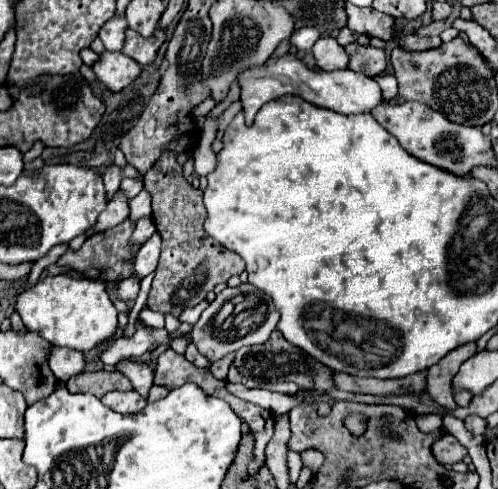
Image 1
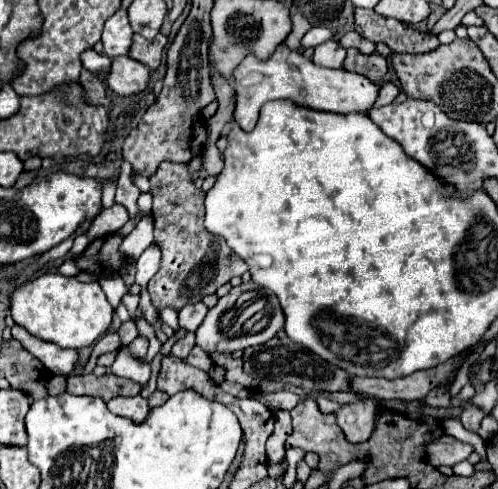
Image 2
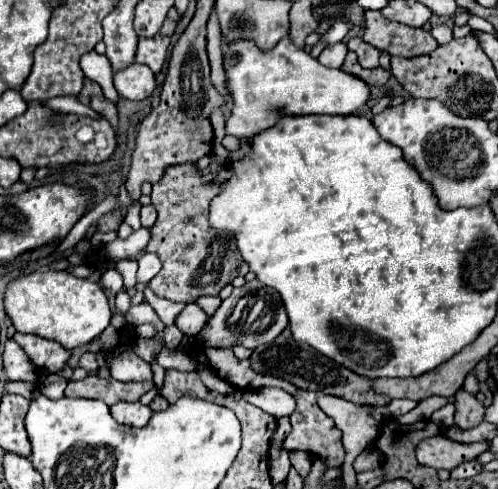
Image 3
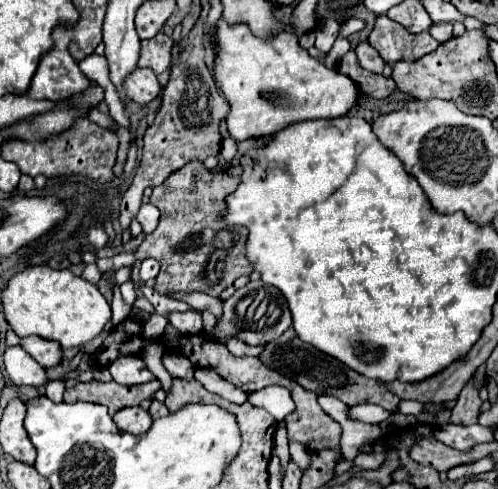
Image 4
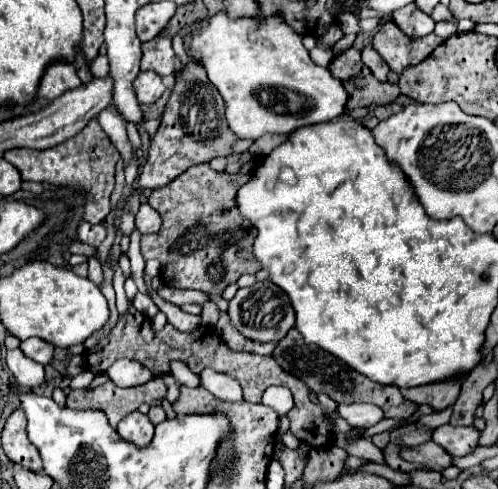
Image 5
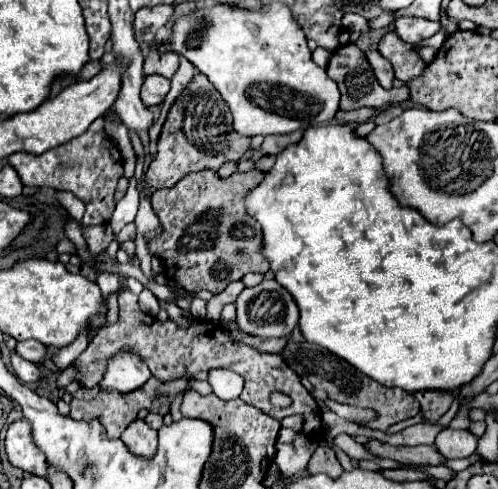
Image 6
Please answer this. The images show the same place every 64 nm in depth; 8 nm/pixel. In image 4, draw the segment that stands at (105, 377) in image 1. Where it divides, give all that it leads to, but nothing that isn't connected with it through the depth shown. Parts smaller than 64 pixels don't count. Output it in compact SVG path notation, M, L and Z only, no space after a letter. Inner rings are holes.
M114 380L112 382L86 382L76 384L74 388L68 388L64 392L64 402L92 402L92 404L104 404L110 410L110 416L118 412L120 408L138 406L142 400L152 400L154 394L160 390L158 380L150 380L140 386L120 386Z

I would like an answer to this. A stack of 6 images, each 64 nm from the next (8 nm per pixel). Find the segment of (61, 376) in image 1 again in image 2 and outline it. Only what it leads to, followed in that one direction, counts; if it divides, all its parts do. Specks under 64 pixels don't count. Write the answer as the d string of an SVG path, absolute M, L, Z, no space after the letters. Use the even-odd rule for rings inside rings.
M18 324L12 328L12 338L18 340L28 352L32 352L32 356L36 356L46 366L46 370L50 370L54 376L68 376L74 370L78 358L76 350L64 350L58 344L44 342L32 336L30 332L26 332Z

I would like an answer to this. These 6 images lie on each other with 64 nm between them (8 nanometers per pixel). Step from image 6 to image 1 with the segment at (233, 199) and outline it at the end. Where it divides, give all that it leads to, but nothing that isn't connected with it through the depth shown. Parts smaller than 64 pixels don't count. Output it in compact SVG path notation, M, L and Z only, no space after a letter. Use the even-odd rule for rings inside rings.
M164 152L154 168L144 176L144 188L152 194L152 220L156 224L156 232L162 236L162 256L150 288L148 308L180 316L184 308L204 300L208 290L216 284L228 282L230 276L240 276L246 264L236 252L224 248L204 232L202 224L206 208L202 204L202 190L188 184L182 176L182 164L176 162L172 152Z

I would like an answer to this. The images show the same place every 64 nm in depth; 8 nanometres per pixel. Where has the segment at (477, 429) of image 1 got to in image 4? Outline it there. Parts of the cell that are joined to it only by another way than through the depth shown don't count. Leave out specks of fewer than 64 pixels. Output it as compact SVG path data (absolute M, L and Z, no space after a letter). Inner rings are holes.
M470 380L462 388L462 392L460 392L460 396L452 408L452 414L450 414L452 424L470 426L470 424L478 422L478 414L480 414L480 406L482 406L480 388L482 386L478 386L478 382L474 382L474 380Z

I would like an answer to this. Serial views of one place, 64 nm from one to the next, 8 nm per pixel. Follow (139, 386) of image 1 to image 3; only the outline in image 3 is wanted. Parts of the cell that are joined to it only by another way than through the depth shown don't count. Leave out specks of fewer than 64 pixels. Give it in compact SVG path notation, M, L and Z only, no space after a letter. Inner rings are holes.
M122 346L114 352L110 374L120 382L144 382L152 378L152 368L138 358L130 346Z

